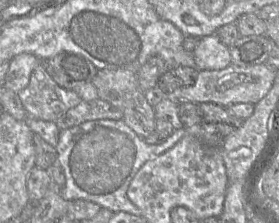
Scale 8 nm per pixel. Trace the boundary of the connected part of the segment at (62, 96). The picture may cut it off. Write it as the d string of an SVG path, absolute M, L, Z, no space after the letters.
M43 62L35 67L28 85L18 95L27 118L53 122L82 101L76 91L64 89L53 80Z

